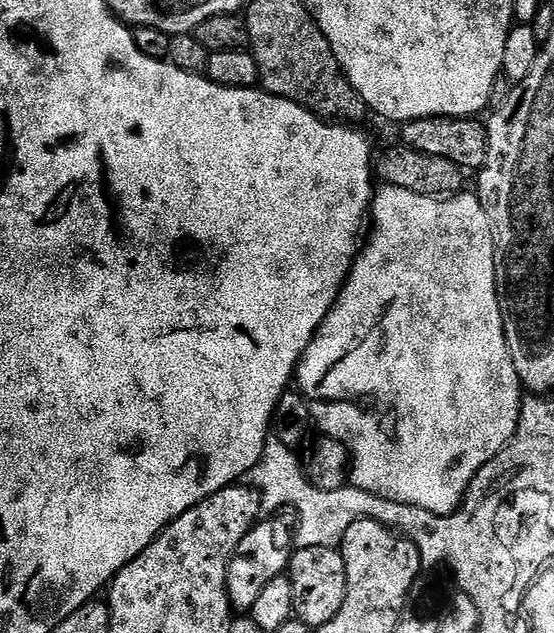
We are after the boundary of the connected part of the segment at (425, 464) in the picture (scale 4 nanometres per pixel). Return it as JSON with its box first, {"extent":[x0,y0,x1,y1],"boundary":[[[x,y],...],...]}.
{"extent":[295,184,523,516],"boundary":[[[381,184],[373,194],[371,227],[368,229],[367,239],[354,259],[353,269],[349,271],[337,301],[325,315],[315,338],[301,355],[295,380],[296,383],[301,383],[299,391],[309,403],[309,413],[313,416],[314,425],[318,429],[321,427],[320,431],[324,435],[330,436],[345,449],[351,461],[349,480],[352,487],[367,490],[391,502],[419,506],[419,510],[427,510],[436,516],[450,516],[456,512],[461,507],[461,501],[465,499],[465,492],[477,471],[487,466],[487,462],[491,462],[495,454],[499,454],[509,445],[509,440],[517,429],[523,399],[523,389],[515,374],[511,354],[507,350],[505,327],[497,297],[495,242],[491,222],[487,218],[487,210],[483,210],[481,199],[469,190],[456,196],[438,198],[415,194],[399,186]]]}

